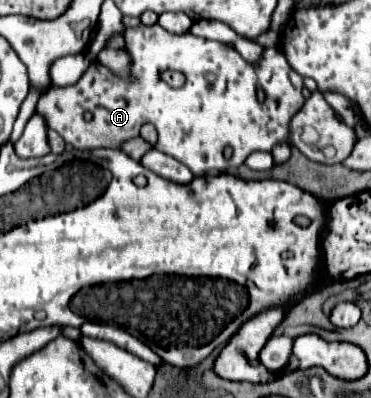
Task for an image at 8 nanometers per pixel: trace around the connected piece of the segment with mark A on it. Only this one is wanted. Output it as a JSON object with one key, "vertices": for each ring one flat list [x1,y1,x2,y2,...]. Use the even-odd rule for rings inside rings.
{"vertices":[[140,24,138,28,126,28,124,40,126,40,126,50,128,50,130,56,132,56,132,78,134,78,134,82,114,76,106,66,102,66,102,64,96,62,96,64,92,64,92,66,86,70,86,76,82,76,76,84,70,84,70,86,64,86,64,88,50,88,50,92,46,92,46,94,40,96,38,106,36,106,36,114,40,114,40,116,46,120,46,126,48,126,50,130,56,130,56,132,64,138,64,142,68,142,68,144,72,144,74,148,80,148,80,150,82,150,82,148,120,148,122,142,130,140,132,136,138,136,140,126,142,126,144,122,152,122,152,124,156,126,156,130,158,130,156,150,162,152,162,154,168,154,168,156,176,158,176,160,182,162,182,164,186,164,194,176,206,176,210,170,226,170,228,166,240,166,240,164,248,158,250,152,254,152,254,150,258,150,258,148,270,152,274,144,278,144,278,142,288,142,288,122,290,122,290,118,292,118,292,116,302,108,302,104,304,104,304,96,302,96,302,76,290,68,290,64,288,64,284,52,282,52,278,46,266,48,266,50,262,52,260,60,256,60,256,62,246,62,236,50,230,50,230,48,226,48,224,44,218,44,218,42,212,42,212,40,204,40,204,38,198,38,198,36,192,36,192,34,188,34,188,32,186,32,186,34,170,34,170,32,166,32,162,26,146,28,144,24],[164,70,178,70,178,72,182,72,182,74,186,76,186,84,184,84,182,88,170,88,170,86,160,78,160,72,164,72],[258,86,260,86,260,90,264,92,262,98,258,96],[228,146,232,148,232,158,230,158,230,160,224,158,224,148,228,148]]}

